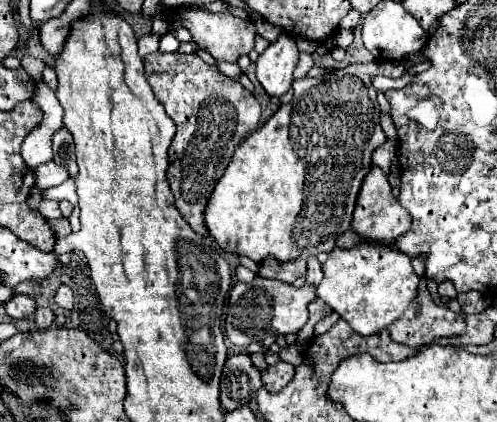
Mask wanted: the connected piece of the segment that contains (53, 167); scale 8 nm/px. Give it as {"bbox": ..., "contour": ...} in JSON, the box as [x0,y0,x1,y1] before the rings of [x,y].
{"bbox":[35,162,69,190],"contour":[[[47,162],[47,164],[41,164],[41,166],[35,168],[35,186],[39,190],[59,186],[67,178],[69,178],[67,170],[63,170],[63,166],[59,166],[55,162]]]}

